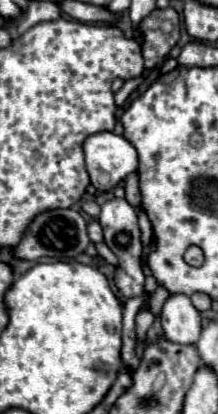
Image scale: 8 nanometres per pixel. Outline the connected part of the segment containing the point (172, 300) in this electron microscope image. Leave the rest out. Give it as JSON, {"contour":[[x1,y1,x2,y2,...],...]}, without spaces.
{"contour":[[170,295,162,309,162,329,166,339,178,345,196,345,200,337,200,313,188,295]]}

